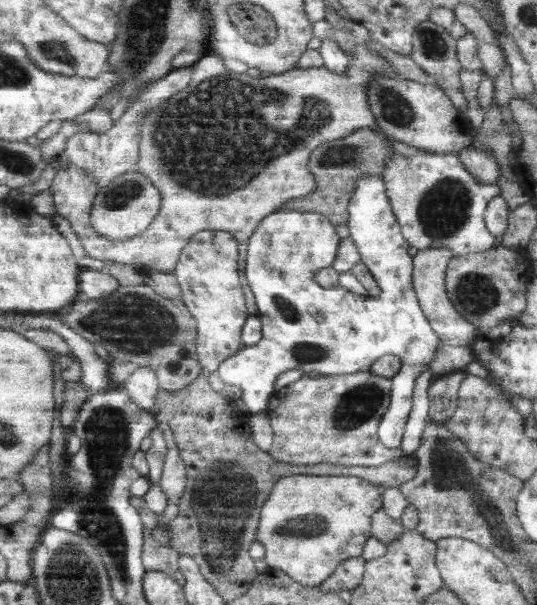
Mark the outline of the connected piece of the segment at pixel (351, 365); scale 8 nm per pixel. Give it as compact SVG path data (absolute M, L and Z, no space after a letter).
M363 174L355 183L355 191L353 191L349 205L349 219L346 225L350 229L350 238L356 243L357 251L362 257L362 262L368 267L368 270L372 273L372 276L377 280L379 287L381 288L381 293L378 296L370 297L362 296L352 291L347 291L342 285L333 286L333 288L323 288L321 285L317 284L313 280L313 275L317 270L323 269L323 267L331 267L332 263L335 261L338 247L340 244L339 234L335 231L335 226L324 216L319 213L305 212L305 211L293 211L279 209L272 214L266 215L265 218L259 222L256 230L251 234L248 241L248 250L246 255L245 263L245 275L246 281L254 293L254 298L257 306L257 316L258 320L262 323L262 338L251 347L244 346L237 353L230 355L227 359L224 359L217 370L217 375L222 379L226 386L237 386L241 389L241 399L245 402L245 406L250 411L250 414L257 414L259 411L267 411L267 405L269 404L269 399L271 398L273 391L273 383L279 379L281 373L285 371L291 371L291 369L299 369L299 371L305 371L306 374L312 375L349 375L361 371L370 371L370 365L377 360L382 355L397 355L401 360L400 370L392 377L393 387L391 387L391 401L389 409L385 410L385 415L383 415L382 421L378 426L378 438L379 441L388 449L399 449L402 438L406 429L407 419L412 407L412 396L413 389L415 386L416 379L420 377L424 369L430 367L430 361L435 355L436 349L440 344L440 339L438 335L431 329L430 323L427 321L421 306L419 305L413 284L412 284L412 256L407 252L409 247L407 240L403 237L400 230L399 222L393 213L391 204L389 203L389 198L387 197L385 190L385 183L382 178L376 176L375 174Z

